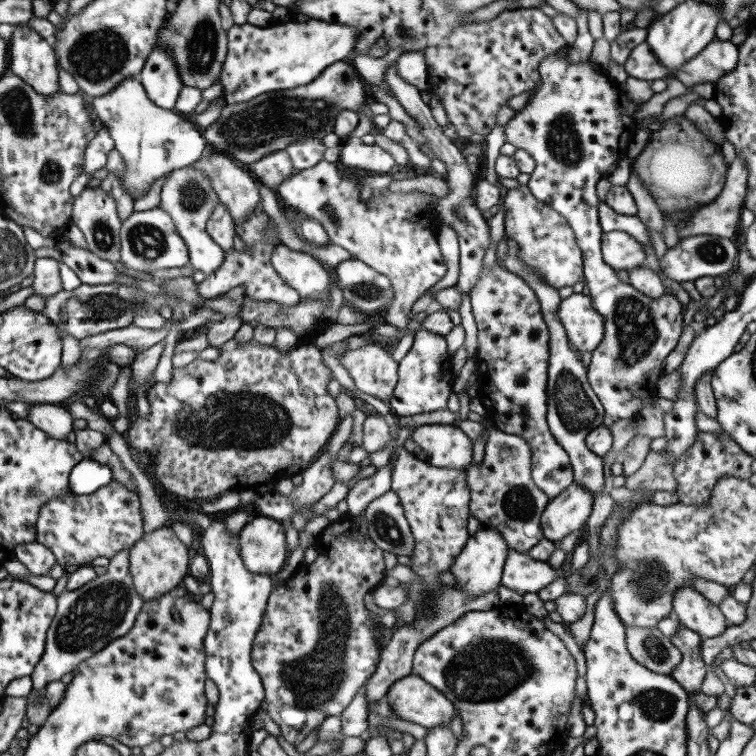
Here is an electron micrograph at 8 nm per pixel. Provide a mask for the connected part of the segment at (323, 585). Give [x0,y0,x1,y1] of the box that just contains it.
[251,510,387,748]

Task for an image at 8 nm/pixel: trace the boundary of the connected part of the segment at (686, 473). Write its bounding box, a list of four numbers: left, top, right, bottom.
[673,431,754,506]

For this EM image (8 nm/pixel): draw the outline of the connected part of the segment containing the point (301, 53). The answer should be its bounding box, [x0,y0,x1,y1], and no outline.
[219,17,358,104]

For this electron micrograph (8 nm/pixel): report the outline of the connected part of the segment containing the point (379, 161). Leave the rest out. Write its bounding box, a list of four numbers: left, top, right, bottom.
[340,137,395,174]

